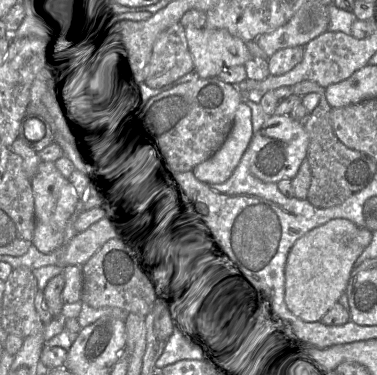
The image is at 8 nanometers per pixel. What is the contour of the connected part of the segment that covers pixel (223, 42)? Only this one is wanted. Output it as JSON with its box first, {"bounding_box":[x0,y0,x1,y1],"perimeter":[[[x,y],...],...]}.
{"bounding_box":[185,27,253,78],"perimeter":[[[185,27],[194,70],[200,78],[218,77],[225,67],[245,65],[253,56],[246,42],[225,29]]]}

